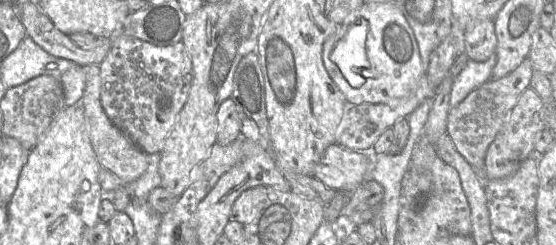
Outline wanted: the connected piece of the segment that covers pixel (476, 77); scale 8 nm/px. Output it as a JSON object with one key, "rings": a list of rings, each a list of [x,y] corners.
{"rings":[[[495,52],[484,62],[469,59],[465,68],[453,80],[449,101],[450,108],[457,106],[473,90],[490,80],[495,64]]]}

